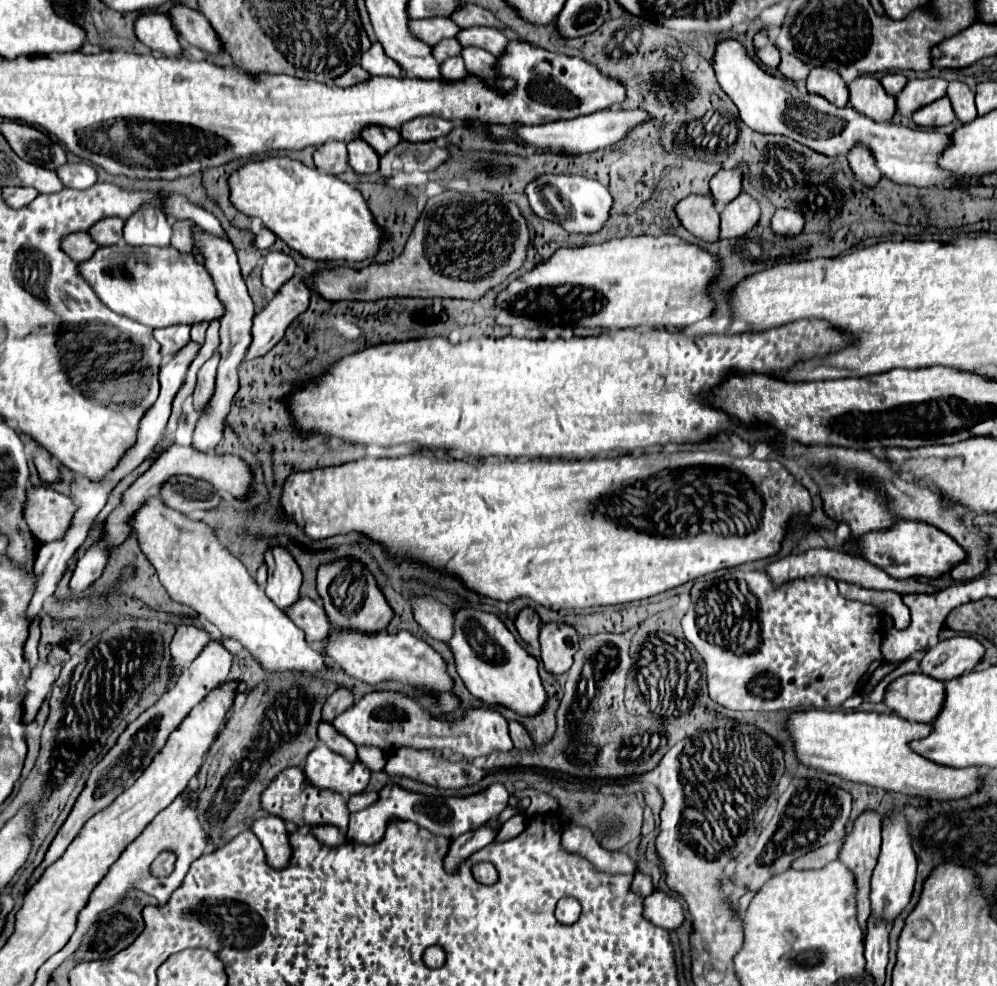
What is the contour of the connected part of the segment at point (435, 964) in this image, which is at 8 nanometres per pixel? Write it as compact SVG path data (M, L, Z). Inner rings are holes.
M429 946L423 954L423 962L427 968L439 968L445 964L445 952L439 946Z

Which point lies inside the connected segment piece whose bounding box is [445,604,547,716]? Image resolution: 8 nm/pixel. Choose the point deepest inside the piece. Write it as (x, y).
(494, 666)

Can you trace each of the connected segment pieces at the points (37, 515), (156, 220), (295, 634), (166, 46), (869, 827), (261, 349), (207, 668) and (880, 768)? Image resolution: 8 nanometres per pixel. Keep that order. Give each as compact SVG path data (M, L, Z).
M33 486L27 490L25 520L41 544L61 540L73 520L77 506L71 498L55 492L49 486Z
M143 204L125 222L125 242L129 246L167 246L172 236L171 224L155 204Z
M155 496L131 516L131 530L139 540L139 548L155 566L169 596L191 606L223 636L239 640L265 670L317 672L325 668L323 654L305 642L305 634L265 596L265 590L255 582L241 560L221 546L211 526L169 510L165 502Z
M147 12L135 20L137 38L149 46L153 52L163 56L177 56L181 52L179 34L175 32L169 16L161 12Z
M865 810L855 822L853 830L847 834L841 848L839 860L855 872L857 882L857 920L861 928L867 928L867 918L871 914L871 872L877 864L881 848L881 818L875 810Z
M295 274L283 288L267 302L267 306L255 314L251 328L251 346L245 360L265 356L281 338L287 326L309 308L309 290L301 274Z
M211 640L203 652L189 664L189 668L183 670L183 674L179 676L177 684L167 690L159 702L155 706L151 706L149 710L145 710L133 724L129 724L129 728L119 736L117 744L103 756L101 762L97 762L91 770L91 776L87 780L87 786L85 790L81 792L79 800L75 802L69 818L65 820L65 824L61 826L61 830L57 832L51 848L47 850L45 854L45 860L43 864L35 870L33 878L29 880L29 886L35 884L35 880L41 876L41 872L45 870L45 866L53 864L67 848L69 842L75 840L75 836L79 834L79 830L83 828L83 824L95 816L99 810L107 808L125 788L129 788L139 776L141 772L149 766L149 762L153 760L153 756L165 746L169 734L183 722L183 718L187 718L187 714L217 686L217 684L223 684L227 680L227 674L231 670L231 662L233 662L233 654L223 646L221 640Z
M807 710L793 712L787 720L787 730L803 764L853 782L933 800L959 800L981 790L981 768L951 768L913 752L911 742L929 736L931 724L909 722L897 714Z

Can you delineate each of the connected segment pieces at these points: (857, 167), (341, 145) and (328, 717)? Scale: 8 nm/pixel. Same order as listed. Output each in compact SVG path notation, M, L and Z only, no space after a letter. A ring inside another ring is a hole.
M855 144L849 150L847 158L859 182L863 182L865 186L877 184L877 180L881 178L881 172L877 172L877 164L873 164L873 152L869 152L869 148L865 148L863 144Z
M329 140L321 146L317 146L315 154L315 168L333 176L339 176L345 172L347 168L347 148L345 142L337 142L337 140Z
M337 688L325 702L323 706L323 720L325 722L331 722L337 714L345 712L345 708L353 706L353 692L347 690L347 688Z

